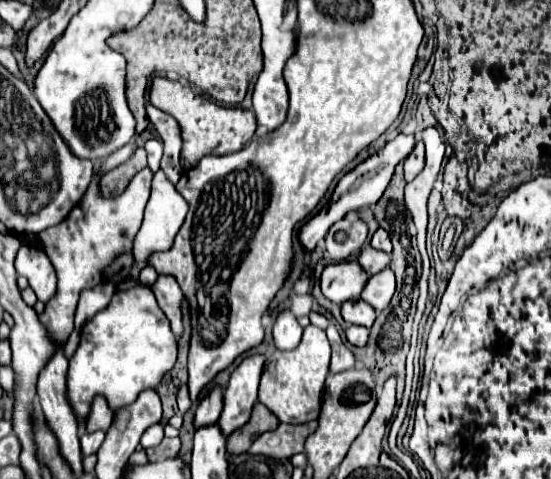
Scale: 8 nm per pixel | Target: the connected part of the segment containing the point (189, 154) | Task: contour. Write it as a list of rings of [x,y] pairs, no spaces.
[[[156,77],[150,89],[150,103],[164,113],[172,115],[182,129],[182,167],[192,169],[204,155],[228,155],[246,147],[246,143],[254,137],[256,117],[250,109],[242,107],[218,107],[214,101],[194,95],[190,85],[182,85],[178,81],[170,81],[166,77]]]

